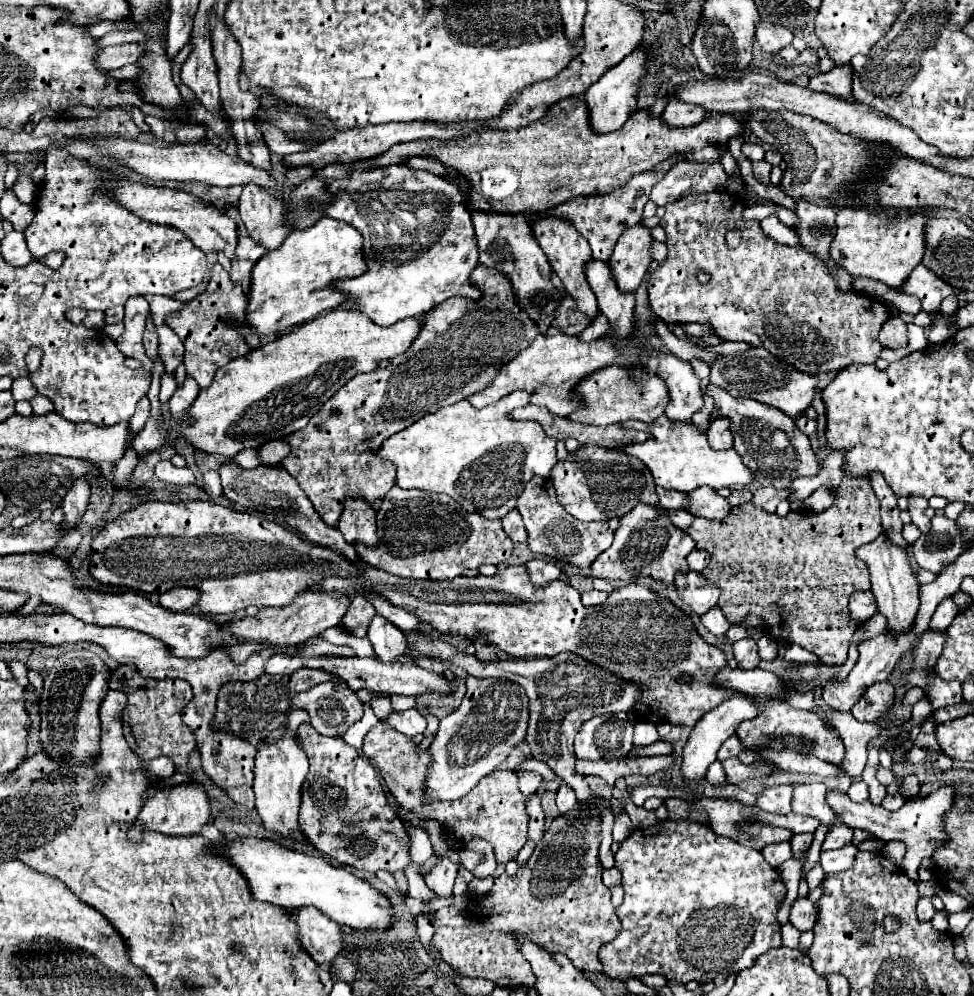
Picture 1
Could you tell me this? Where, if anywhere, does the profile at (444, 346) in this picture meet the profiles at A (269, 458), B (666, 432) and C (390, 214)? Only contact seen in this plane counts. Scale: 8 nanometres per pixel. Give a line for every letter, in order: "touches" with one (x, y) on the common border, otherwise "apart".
A: touches (288, 452)
B: apart
C: touches (448, 299)

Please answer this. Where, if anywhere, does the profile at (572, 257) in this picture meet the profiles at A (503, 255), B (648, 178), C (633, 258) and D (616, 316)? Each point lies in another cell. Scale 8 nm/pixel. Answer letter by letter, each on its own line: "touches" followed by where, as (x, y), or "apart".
A: touches (540, 246)
B: touches (574, 227)
C: apart
D: touches (590, 286)

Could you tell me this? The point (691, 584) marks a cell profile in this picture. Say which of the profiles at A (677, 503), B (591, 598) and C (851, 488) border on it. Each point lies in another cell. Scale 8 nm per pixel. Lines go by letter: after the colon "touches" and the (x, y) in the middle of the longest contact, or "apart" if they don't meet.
A: apart
B: apart
C: touches (715, 584)

